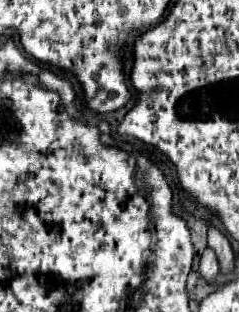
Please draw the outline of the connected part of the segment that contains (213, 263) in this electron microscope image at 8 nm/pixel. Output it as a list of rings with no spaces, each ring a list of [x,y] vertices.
[[[207,248],[205,252],[203,252],[203,256],[201,256],[201,264],[199,264],[199,274],[211,284],[211,282],[215,282],[215,278],[217,278],[217,274],[219,274],[219,262],[217,262],[217,258],[215,258],[215,252],[211,250],[211,248]]]

